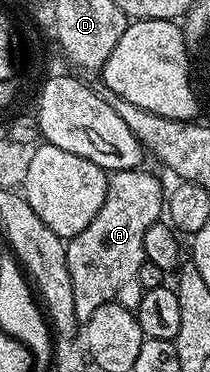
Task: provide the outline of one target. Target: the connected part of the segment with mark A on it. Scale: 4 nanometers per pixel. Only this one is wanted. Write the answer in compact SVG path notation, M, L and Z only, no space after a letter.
M143 167L113 172L108 177L106 198L102 210L94 214L94 222L82 230L82 234L71 237L66 244L66 266L70 270L70 286L74 286L74 314L83 322L98 310L98 306L120 304L124 308L136 309L142 295L138 282L138 270L144 265L144 239L146 230L154 226L166 212L166 188L152 172L144 172Z

